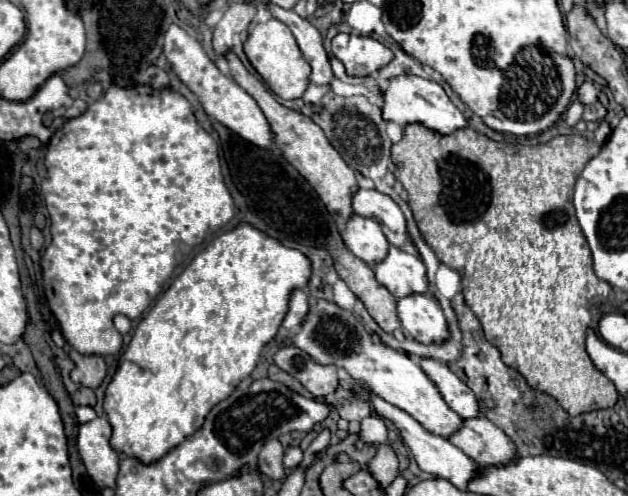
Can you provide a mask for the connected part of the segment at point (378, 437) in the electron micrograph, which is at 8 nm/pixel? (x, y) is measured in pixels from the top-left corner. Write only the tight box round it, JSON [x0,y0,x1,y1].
[359,415,389,443]

